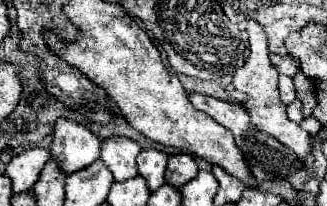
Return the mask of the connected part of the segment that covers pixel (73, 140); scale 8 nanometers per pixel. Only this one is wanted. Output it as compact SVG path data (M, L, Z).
M60 118L54 126L54 140L50 156L58 162L60 170L68 176L82 168L88 168L100 158L100 140L88 128Z

